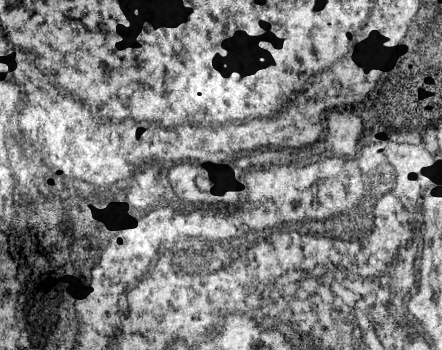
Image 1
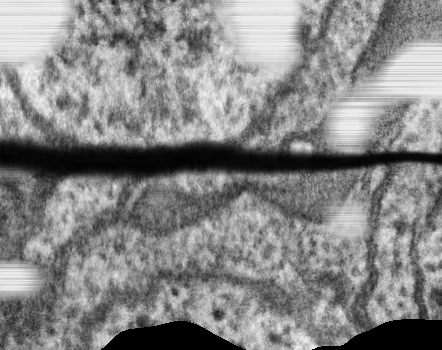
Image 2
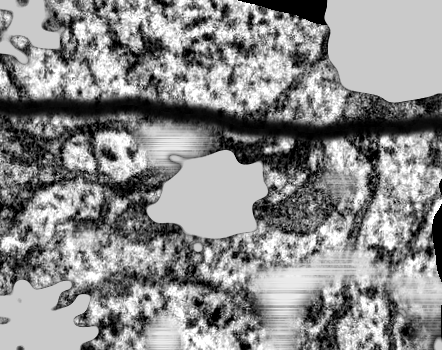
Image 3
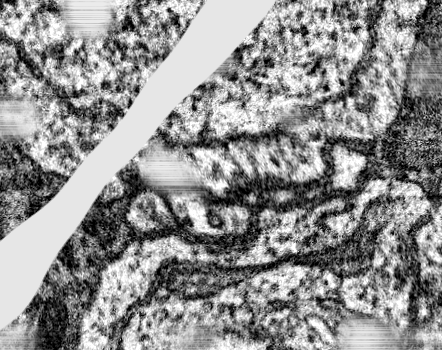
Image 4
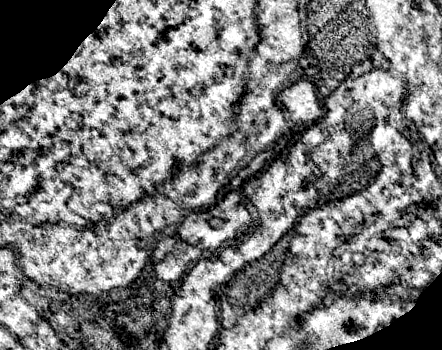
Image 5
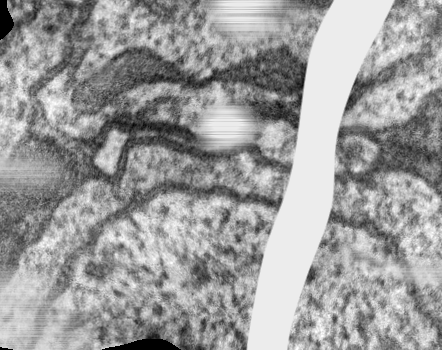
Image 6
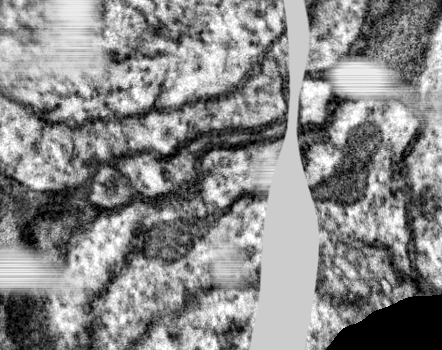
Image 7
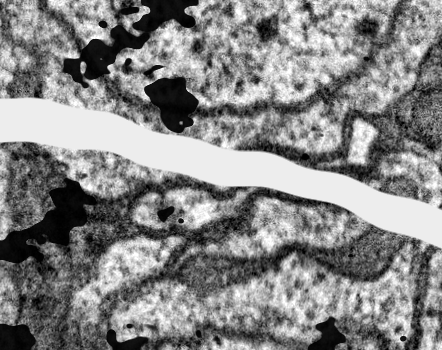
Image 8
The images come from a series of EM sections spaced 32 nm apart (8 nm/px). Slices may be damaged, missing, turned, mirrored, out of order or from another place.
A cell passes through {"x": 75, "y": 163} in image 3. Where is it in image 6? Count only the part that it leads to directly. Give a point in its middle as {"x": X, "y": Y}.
{"x": 361, "y": 150}

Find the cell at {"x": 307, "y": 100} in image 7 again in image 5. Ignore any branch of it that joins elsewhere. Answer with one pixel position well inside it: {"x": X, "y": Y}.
{"x": 300, "y": 98}

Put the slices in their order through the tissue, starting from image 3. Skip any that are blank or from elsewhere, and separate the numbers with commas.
3, 2, 8, 6, 7, 4, 5, 1

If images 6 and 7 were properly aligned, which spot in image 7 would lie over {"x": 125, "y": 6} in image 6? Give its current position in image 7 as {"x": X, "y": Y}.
{"x": 382, "y": 235}

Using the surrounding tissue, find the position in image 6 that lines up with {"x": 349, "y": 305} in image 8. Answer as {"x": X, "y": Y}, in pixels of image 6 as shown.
{"x": 159, "y": 29}

